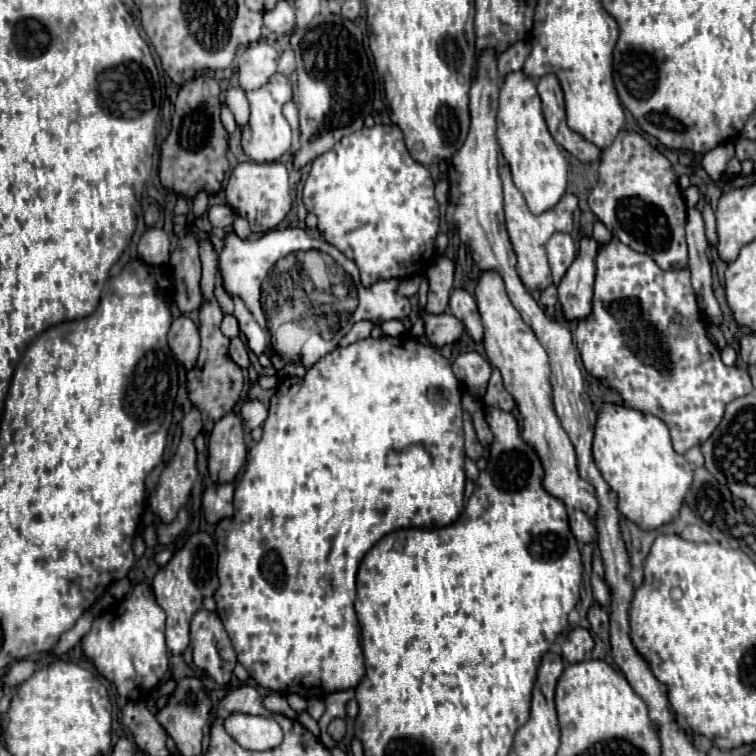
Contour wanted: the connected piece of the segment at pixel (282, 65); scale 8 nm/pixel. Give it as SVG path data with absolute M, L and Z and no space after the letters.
M292 49L282 51L282 55L280 55L280 59L278 59L278 73L290 77L290 75L294 73L294 69L296 69L296 61L294 61Z

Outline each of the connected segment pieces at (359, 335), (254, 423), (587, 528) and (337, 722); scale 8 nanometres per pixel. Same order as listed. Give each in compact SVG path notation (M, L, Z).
M360 321L360 323L356 323L342 339L340 339L340 347L346 347L346 345L350 345L350 343L354 343L354 341L360 341L360 339L366 339L368 335L370 335L370 331L372 331L372 327L374 327L376 323L372 323L372 321Z
M246 401L240 409L240 417L244 423L244 433L250 433L252 429L260 427L266 421L268 409L260 401Z
M572 511L572 515L570 515L570 529L572 529L574 537L578 541L582 541L582 543L592 543L594 537L596 537L594 521L582 511Z
M334 719L330 725L328 725L328 733L334 741L340 741L344 735L346 735L346 723L344 719Z

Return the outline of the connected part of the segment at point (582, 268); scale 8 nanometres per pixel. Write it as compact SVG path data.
M582 237L578 255L558 285L560 305L568 319L586 319L592 311L592 289L594 289L594 259L598 253L594 237Z

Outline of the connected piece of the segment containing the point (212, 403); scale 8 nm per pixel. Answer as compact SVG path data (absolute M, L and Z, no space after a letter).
M210 239L200 241L200 263L202 263L200 289L204 295L202 305L200 305L200 313L198 313L202 351L200 351L196 367L192 371L188 371L188 375L186 375L186 391L188 391L192 405L196 405L196 409L202 413L204 431L212 431L214 423L220 421L226 413L230 413L232 405L238 403L242 387L244 387L244 375L242 375L242 369L228 357L230 339L226 339L220 331L220 323L222 323L224 313L214 297L214 283L216 283L216 275L218 275L218 253L216 253Z

